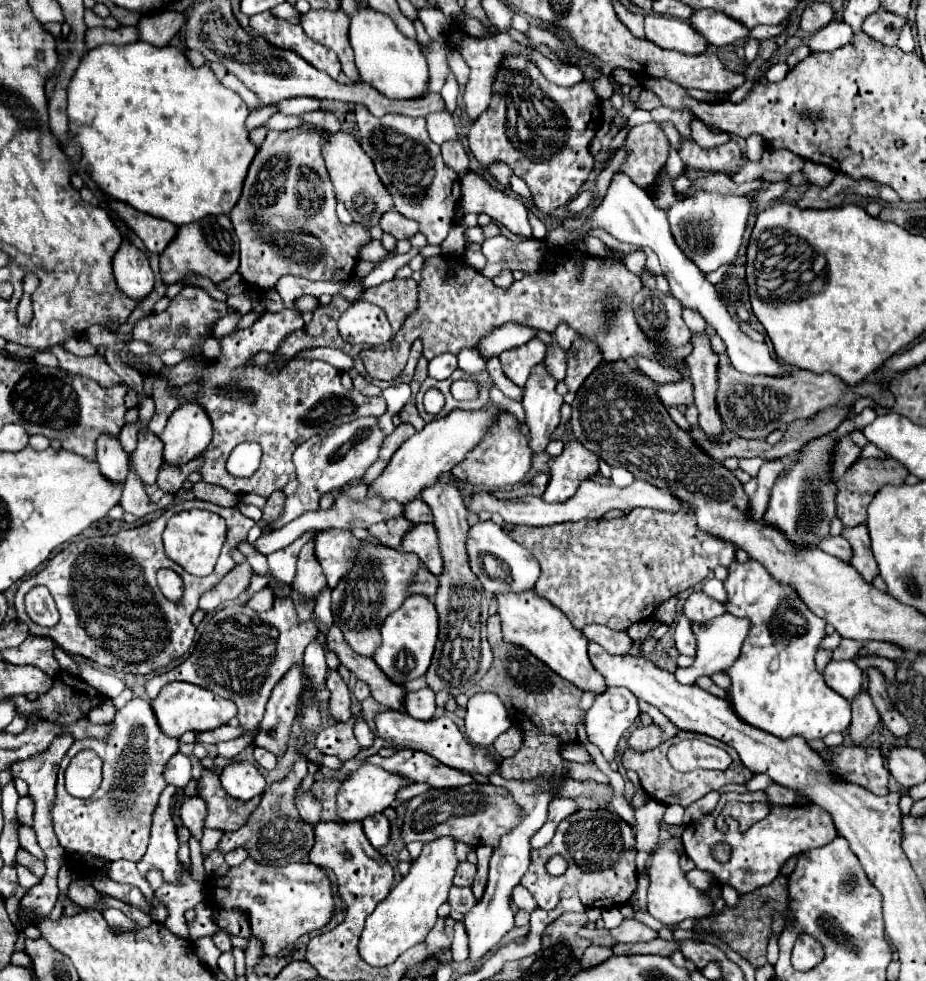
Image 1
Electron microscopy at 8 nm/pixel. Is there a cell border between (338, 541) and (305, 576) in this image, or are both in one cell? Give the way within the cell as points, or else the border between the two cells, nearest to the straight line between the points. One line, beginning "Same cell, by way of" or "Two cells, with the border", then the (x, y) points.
Two cells, with the border (314, 539), (316, 558), (318, 559), (318, 562), (321, 564), (321, 567), (323, 568), (327, 580), (327, 585)

